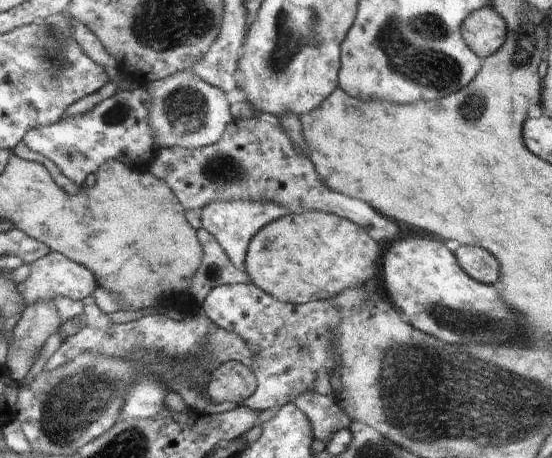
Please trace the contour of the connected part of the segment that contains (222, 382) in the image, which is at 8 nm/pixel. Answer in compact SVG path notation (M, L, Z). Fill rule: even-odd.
M228 360L214 369L205 395L216 404L230 402L242 404L257 388L253 371L236 360Z

